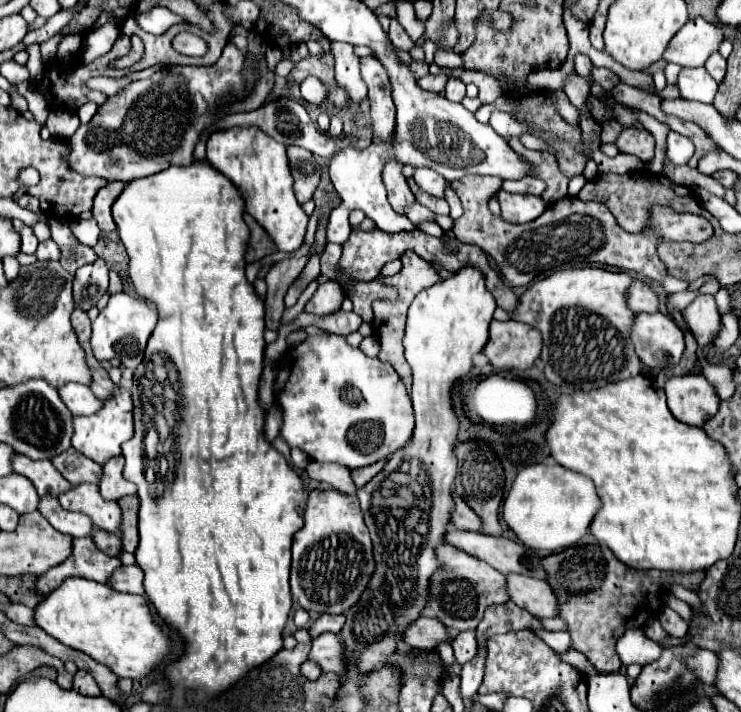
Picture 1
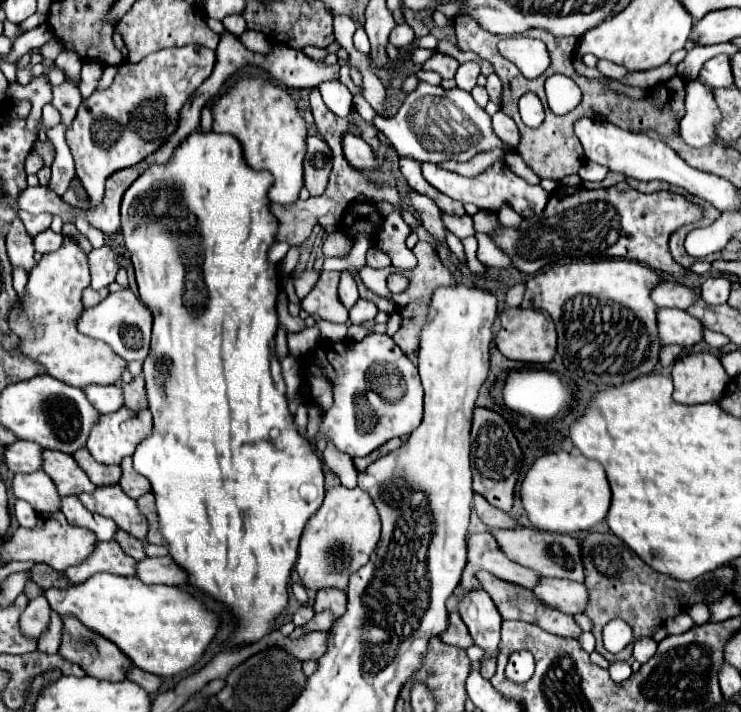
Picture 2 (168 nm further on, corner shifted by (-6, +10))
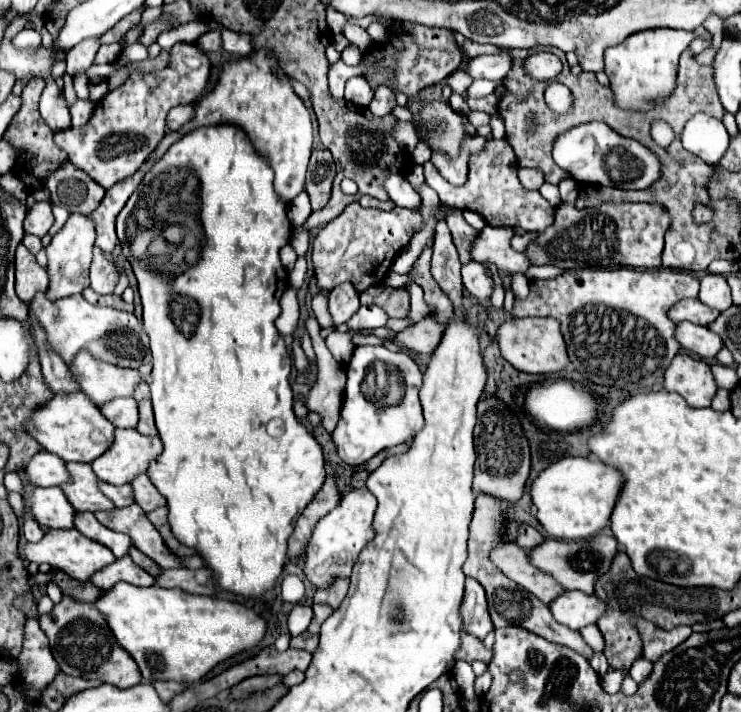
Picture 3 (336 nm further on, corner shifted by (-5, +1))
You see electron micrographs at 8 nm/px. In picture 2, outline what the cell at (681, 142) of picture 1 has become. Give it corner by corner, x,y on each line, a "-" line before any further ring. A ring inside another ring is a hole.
687,81
687,113
681,119
681,137
691,147
707,147
715,137
715,127
721,121
721,111
713,95
699,83

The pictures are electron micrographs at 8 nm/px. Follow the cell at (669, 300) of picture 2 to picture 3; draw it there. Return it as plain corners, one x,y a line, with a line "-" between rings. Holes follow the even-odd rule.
684,298
680,302
676,302
670,312
668,318
672,322
682,322
682,320
690,320
694,324
702,324
708,326
710,322
714,322
718,318
718,312
708,308
706,304
702,304
698,298

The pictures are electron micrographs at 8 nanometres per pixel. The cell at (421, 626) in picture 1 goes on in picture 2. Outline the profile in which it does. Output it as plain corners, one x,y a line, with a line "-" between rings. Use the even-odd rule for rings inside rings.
451,609
449,611
451,617
449,617
449,627
447,627
447,633
441,633
441,641
447,643
447,645
455,645
455,647
461,647
461,649
467,649
473,645
473,639
465,627
465,623
461,621
457,609

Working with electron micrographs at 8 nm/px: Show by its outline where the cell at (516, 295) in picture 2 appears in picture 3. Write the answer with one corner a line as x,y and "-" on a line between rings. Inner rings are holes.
514,274
512,276
512,292
514,292
516,300
528,298
528,280
524,278
524,274

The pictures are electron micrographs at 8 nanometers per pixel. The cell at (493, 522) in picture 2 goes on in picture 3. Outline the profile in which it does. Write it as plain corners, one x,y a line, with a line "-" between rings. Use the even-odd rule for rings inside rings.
522,524
522,526
520,526
520,530
518,530
516,544
518,544
518,546
522,546
524,550
530,550
530,548
534,548
534,546
542,544
542,540
544,540
544,536
542,536
536,528

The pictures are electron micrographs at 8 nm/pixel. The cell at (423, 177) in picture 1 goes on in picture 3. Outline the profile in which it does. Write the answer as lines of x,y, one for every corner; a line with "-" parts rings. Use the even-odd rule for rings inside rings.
488,140
480,154
470,156
470,174
464,186
448,184
432,166
432,162
424,164
426,184
436,190
442,204
478,212
492,226
522,226
526,232
540,232
554,222
554,206
548,204
540,196
540,192
526,190
516,176
518,162
512,146
506,140

